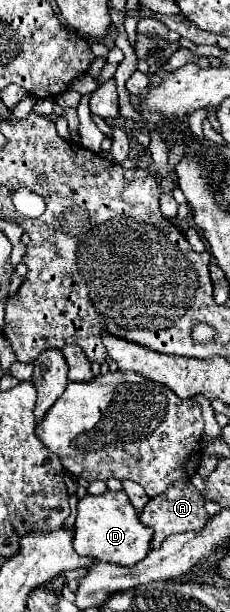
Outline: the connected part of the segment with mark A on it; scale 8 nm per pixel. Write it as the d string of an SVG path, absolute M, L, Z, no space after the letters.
M175 482L173 486L169 486L169 490L153 500L149 500L139 516L139 520L153 528L153 540L151 540L151 548L159 548L161 542L169 536L169 534L177 534L177 532L187 532L187 530L193 530L193 532L199 532L207 520L209 520L209 514L205 510L205 498L197 492L197 488L187 482Z

